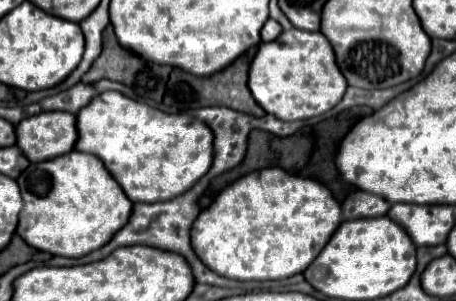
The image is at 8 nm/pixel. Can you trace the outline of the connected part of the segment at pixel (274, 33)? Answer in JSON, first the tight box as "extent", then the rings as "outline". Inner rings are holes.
{"extent":[261,19,281,41],"outline":[[[269,19],[261,29],[261,41],[273,41],[279,37],[279,33],[281,33],[281,25],[277,21]]]}

